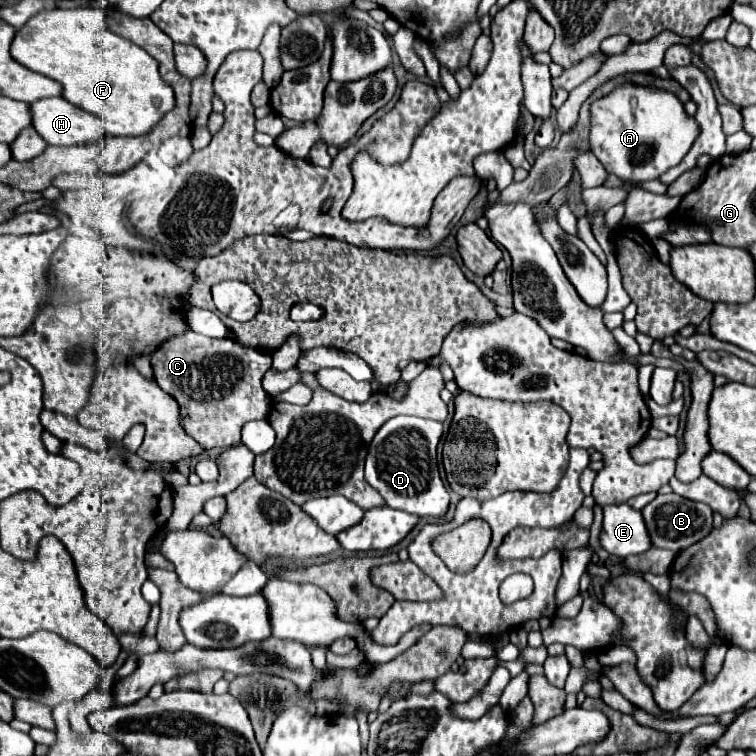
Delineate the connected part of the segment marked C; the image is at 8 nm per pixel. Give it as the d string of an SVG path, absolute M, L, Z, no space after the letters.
M186 331L156 347L150 361L156 383L176 399L182 411L184 431L206 451L238 445L244 423L268 417L270 399L262 389L262 375L272 365L268 351L242 347L228 337L212 339Z

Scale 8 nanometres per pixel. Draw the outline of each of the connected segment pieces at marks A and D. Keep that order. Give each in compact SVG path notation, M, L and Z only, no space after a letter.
M622 85L608 97L594 101L590 107L590 145L592 153L620 179L650 181L678 165L698 137L696 119L688 117L684 105L668 91Z
M398 415L394 419L388 419L374 435L368 455L366 455L366 481L384 497L386 505L392 509L402 509L418 517L440 517L446 513L450 495L440 479L438 465L436 465L436 445L442 437L442 423L434 419L422 419L422 417L406 417Z

